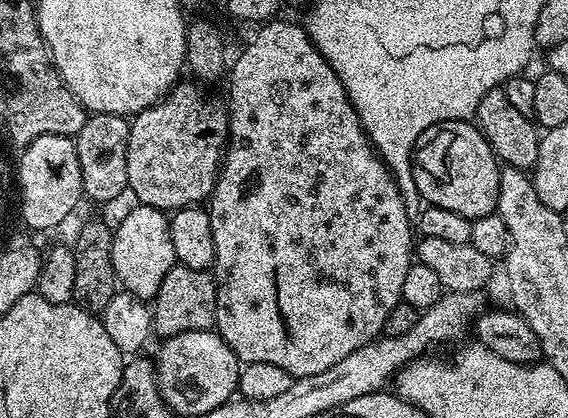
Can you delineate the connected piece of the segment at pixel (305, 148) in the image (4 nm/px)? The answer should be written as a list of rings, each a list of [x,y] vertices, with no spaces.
[[[266,21],[260,24],[254,30],[257,32],[254,33],[253,40],[238,53],[234,63],[232,60],[227,71],[229,142],[223,152],[217,184],[207,200],[211,233],[215,241],[211,274],[217,280],[215,330],[237,354],[240,362],[266,362],[287,369],[289,375],[300,377],[331,369],[335,361],[343,361],[347,353],[355,353],[355,349],[373,342],[382,334],[383,321],[387,321],[387,313],[391,313],[391,309],[395,309],[395,305],[401,302],[403,280],[407,277],[407,269],[415,262],[415,231],[411,226],[411,216],[401,199],[401,190],[397,188],[397,180],[370,143],[369,136],[351,105],[343,81],[339,81],[335,69],[331,69],[331,65],[319,53],[302,24],[300,27],[297,23],[277,22]]]

